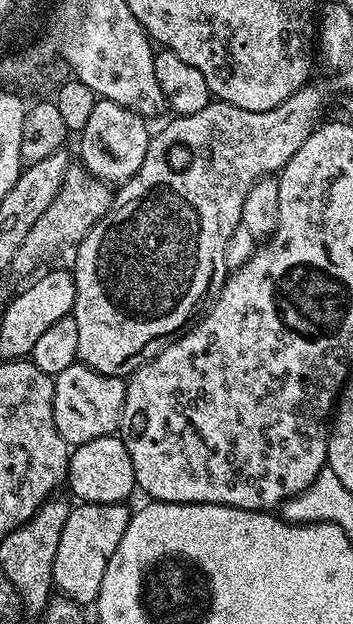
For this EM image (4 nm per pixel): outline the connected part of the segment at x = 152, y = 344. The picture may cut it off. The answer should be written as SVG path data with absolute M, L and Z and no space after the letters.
M310 82L304 84L295 94L291 94L291 98L287 98L287 102L275 106L275 110L263 110L262 112L239 110L239 106L231 106L227 102L214 99L207 106L203 106L203 110L199 110L195 114L177 116L162 132L154 131L152 133L147 146L147 154L143 158L143 166L139 166L137 173L116 189L112 210L86 234L75 248L77 257L73 260L71 271L77 287L77 297L71 314L75 318L75 326L79 326L77 359L80 363L86 364L88 368L99 374L128 378L135 369L156 358L167 345L193 327L194 317L198 315L197 307L201 303L203 303L202 305L206 303L205 295L208 294L209 287L213 284L213 275L217 275L218 278L226 275L227 242L231 238L231 234L235 234L235 230L242 223L243 202L247 199L247 192L255 186L257 180L280 173L281 169L287 166L287 162L291 162L295 150L299 150L299 146L303 146L303 142L307 142L307 138L314 128L322 123L321 115L324 112L325 92L316 82Z

